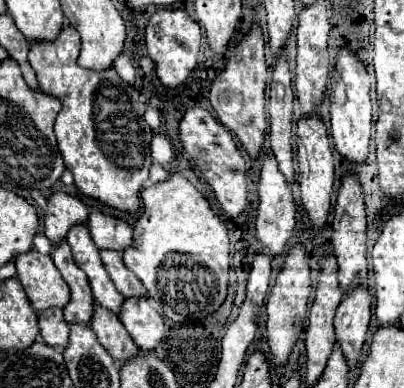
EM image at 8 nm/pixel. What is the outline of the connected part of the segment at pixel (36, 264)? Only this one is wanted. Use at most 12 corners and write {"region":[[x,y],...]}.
{"region":[[17,256],[17,278],[37,312],[69,302],[51,256]]}

